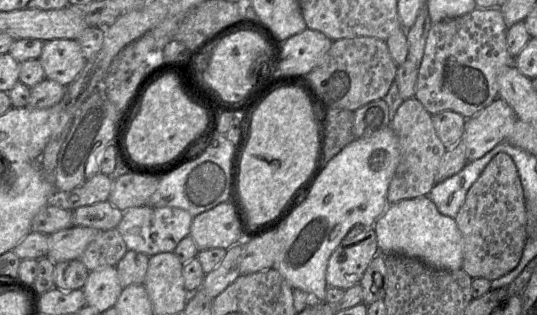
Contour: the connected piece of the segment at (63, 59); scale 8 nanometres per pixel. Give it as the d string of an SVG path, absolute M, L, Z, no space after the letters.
M53 39L43 42L39 61L45 78L63 86L69 85L86 65L81 48L76 40Z

